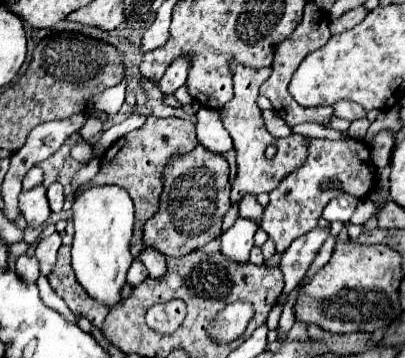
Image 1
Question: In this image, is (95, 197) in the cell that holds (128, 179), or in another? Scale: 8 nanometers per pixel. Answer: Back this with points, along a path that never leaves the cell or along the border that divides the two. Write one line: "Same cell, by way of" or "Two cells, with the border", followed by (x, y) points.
Two cells, with the border (82, 192), (93, 187), (105, 185), (116, 185), (124, 188), (130, 195), (135, 208), (133, 239)

